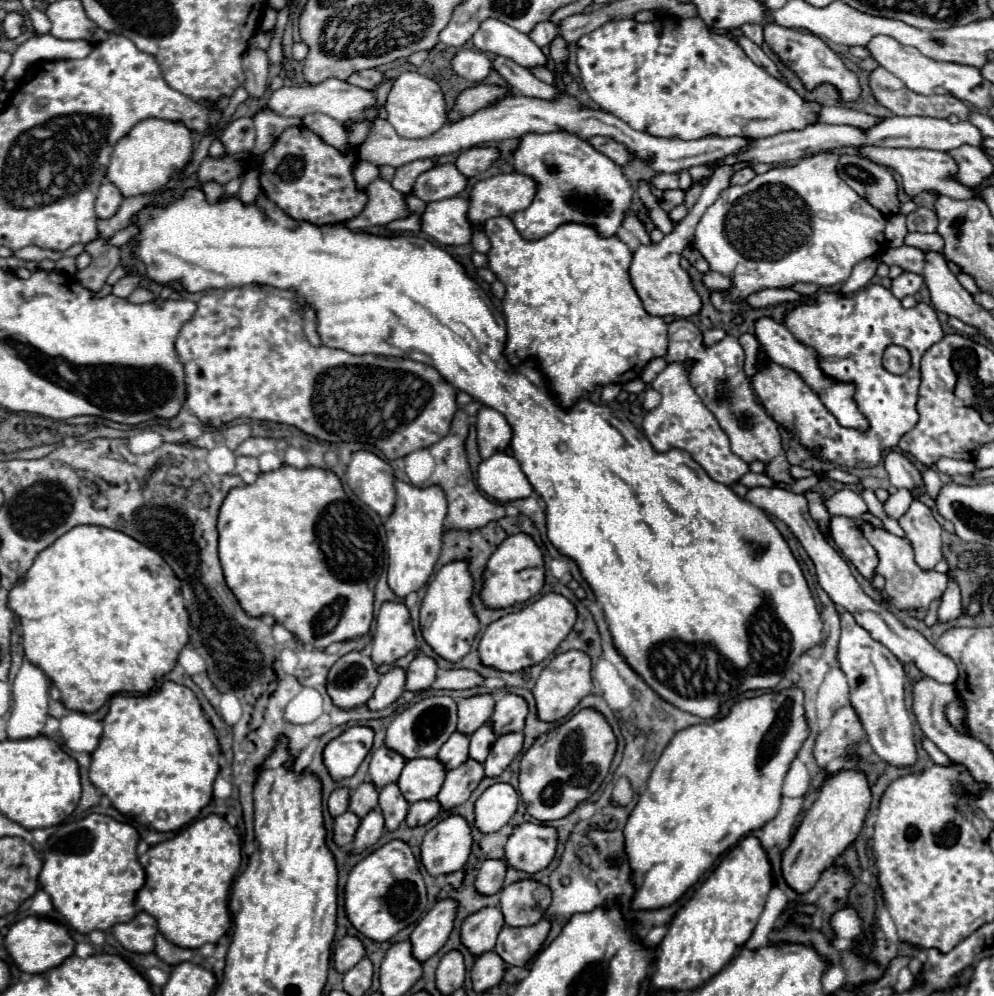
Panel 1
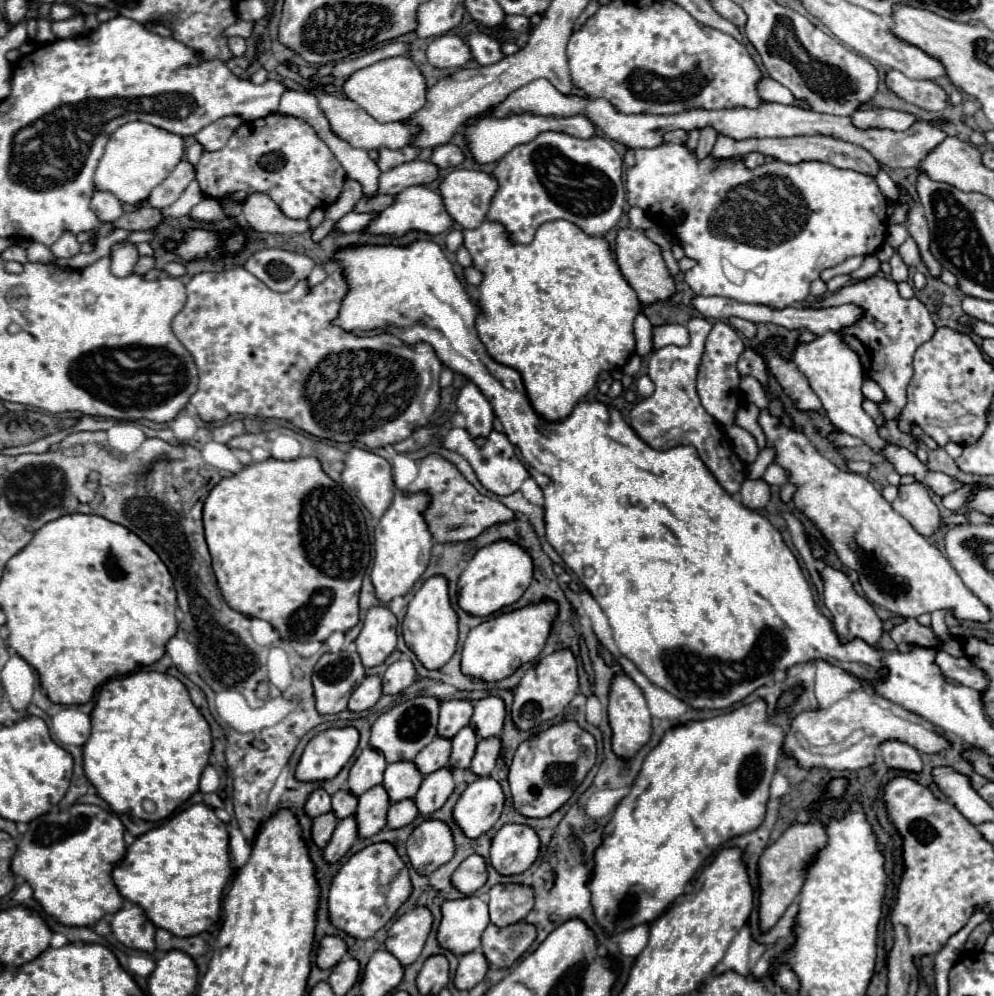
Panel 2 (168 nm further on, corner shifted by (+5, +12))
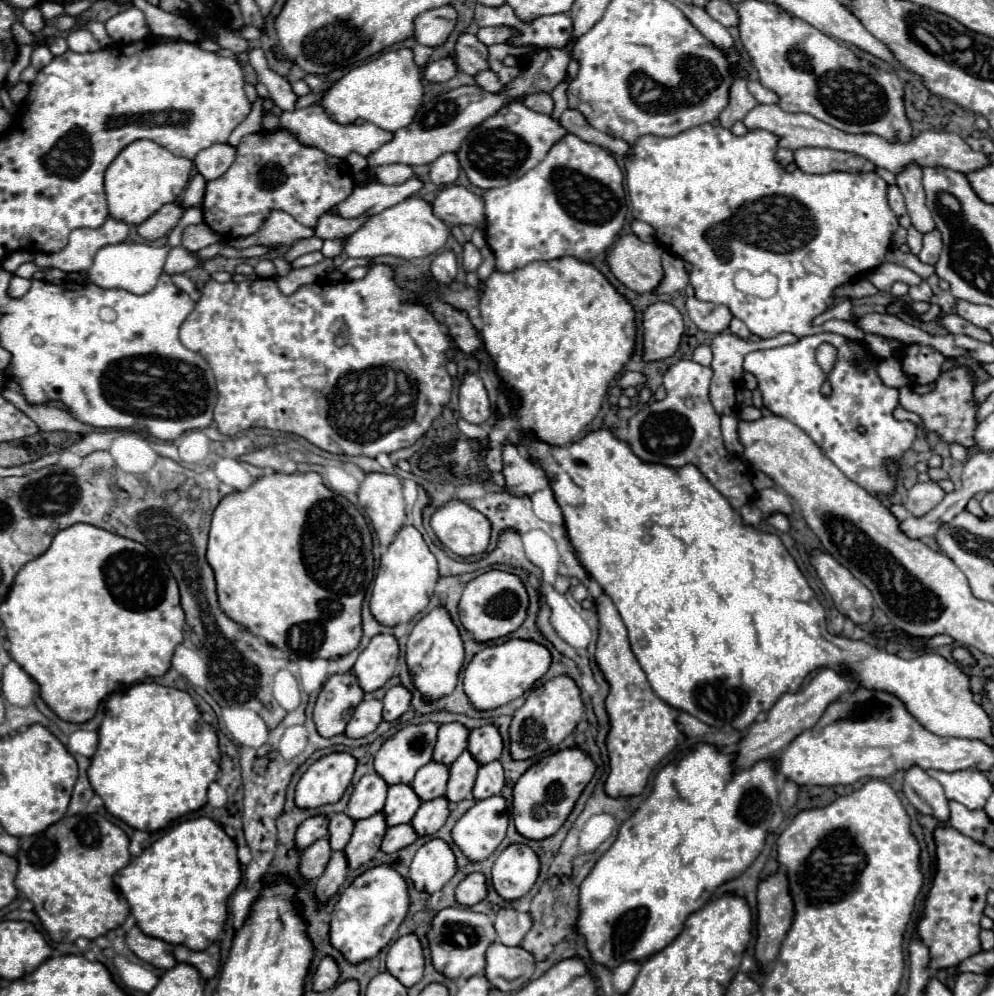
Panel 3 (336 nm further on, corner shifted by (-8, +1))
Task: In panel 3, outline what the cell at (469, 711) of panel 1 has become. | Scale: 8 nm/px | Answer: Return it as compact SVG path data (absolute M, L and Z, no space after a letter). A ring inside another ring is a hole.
M462 723L440 725L438 741L434 749L434 761L452 765L456 757L468 747L468 735L470 735L470 729Z

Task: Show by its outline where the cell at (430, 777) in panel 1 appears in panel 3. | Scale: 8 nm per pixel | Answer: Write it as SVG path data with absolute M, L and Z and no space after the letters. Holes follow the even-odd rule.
M402 783L392 785L388 789L388 799L384 805L388 827L400 825L400 823L410 823L420 805L422 805L422 799L414 793L414 789L410 785L402 785Z

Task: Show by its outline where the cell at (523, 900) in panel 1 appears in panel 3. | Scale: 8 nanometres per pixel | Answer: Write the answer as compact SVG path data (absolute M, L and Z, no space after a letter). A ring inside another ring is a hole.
M506 907L506 909L500 909L496 913L494 927L496 927L498 937L500 937L500 941L504 945L516 947L516 945L522 943L524 935L530 931L530 927L532 927L532 915L516 911L512 907Z

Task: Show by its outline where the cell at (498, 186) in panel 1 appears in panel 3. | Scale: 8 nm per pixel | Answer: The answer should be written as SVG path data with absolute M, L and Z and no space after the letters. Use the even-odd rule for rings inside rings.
M448 185L432 203L436 217L448 225L472 225L480 231L486 227L484 197L462 185Z

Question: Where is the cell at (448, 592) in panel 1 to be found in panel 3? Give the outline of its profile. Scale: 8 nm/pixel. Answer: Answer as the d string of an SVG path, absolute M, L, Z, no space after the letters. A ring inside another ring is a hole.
M436 605L414 625L406 643L406 663L410 667L414 685L426 699L434 701L454 691L460 669L464 665L464 643L444 605Z

